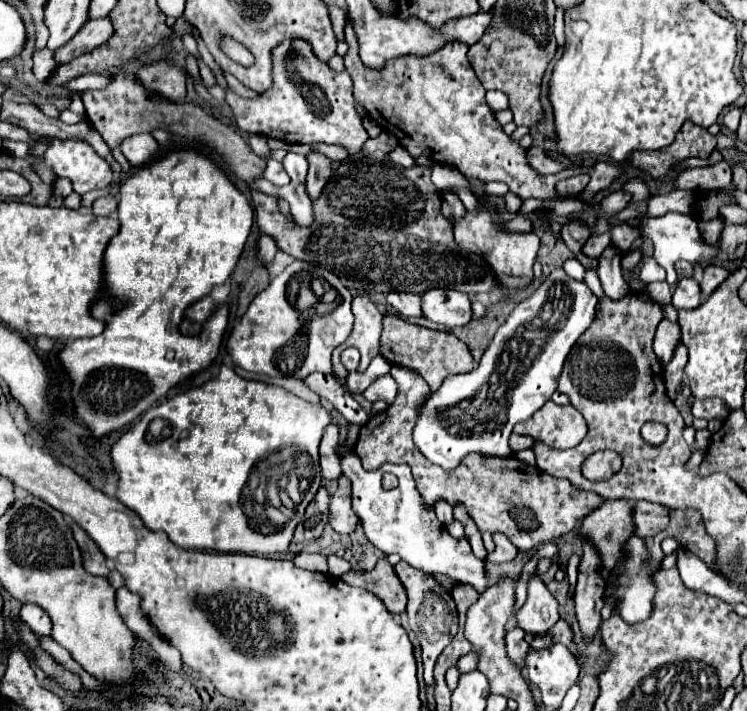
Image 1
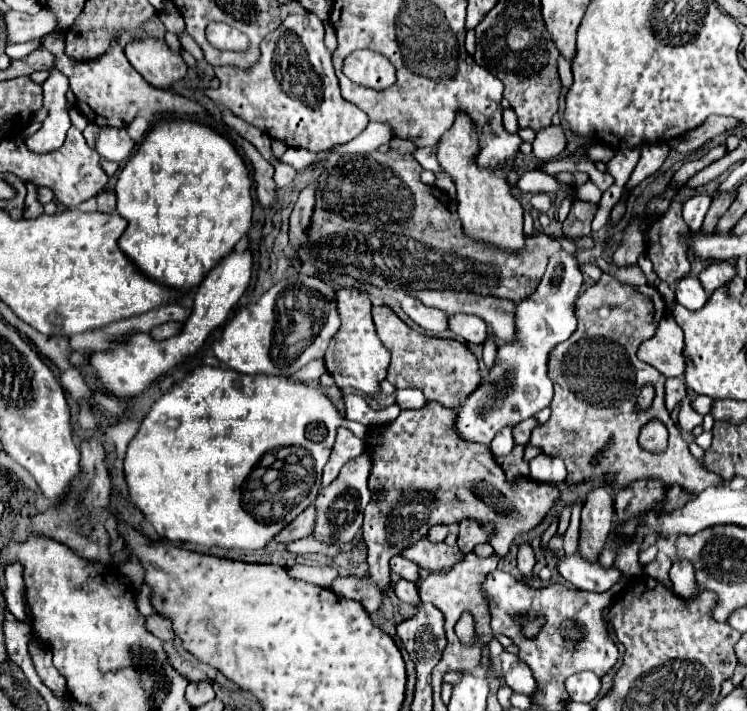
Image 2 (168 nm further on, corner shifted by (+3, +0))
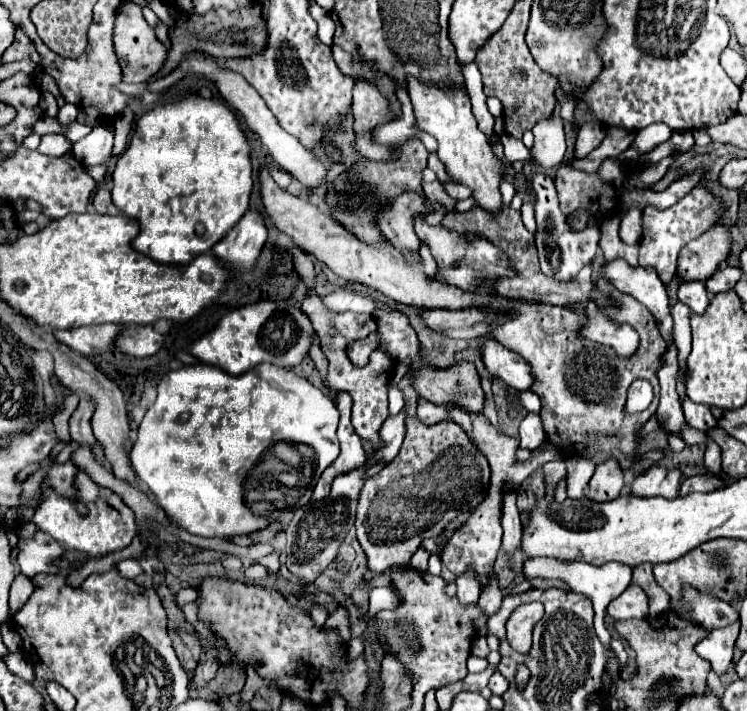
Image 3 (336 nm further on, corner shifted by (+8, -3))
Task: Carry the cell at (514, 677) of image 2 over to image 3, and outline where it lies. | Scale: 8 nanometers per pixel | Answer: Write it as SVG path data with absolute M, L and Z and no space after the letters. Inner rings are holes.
M495 669L495 673L491 675L489 689L493 691L493 695L503 695L509 689L509 681L499 673L499 669Z

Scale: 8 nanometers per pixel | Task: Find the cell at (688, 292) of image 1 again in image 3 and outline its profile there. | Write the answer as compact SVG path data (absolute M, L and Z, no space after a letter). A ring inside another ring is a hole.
M683 281L679 285L677 297L681 303L685 303L693 313L703 313L709 303L709 295L705 291L705 285L701 281Z

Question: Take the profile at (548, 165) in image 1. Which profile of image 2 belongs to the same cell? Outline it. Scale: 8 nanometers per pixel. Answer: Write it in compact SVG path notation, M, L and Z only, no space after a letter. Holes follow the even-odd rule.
M598 144L598 146L588 150L588 156L590 156L592 162L604 162L604 164L608 164L614 154L616 152L612 148L606 148L606 144Z

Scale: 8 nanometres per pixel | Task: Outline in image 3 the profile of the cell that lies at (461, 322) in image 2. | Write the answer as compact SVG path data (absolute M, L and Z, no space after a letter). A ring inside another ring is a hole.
M483 339L479 343L481 359L493 379L503 381L511 389L531 389L533 377L529 375L529 365L519 357L513 355L507 347L493 339Z

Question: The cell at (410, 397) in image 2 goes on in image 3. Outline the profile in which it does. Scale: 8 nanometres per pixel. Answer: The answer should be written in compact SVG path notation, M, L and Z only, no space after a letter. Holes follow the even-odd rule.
M419 399L417 401L417 419L425 425L431 425L435 421L439 423L441 419L447 419L447 411L445 411L445 407L437 407L425 399Z

